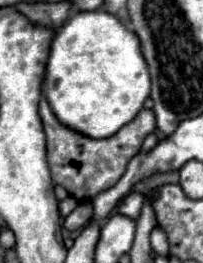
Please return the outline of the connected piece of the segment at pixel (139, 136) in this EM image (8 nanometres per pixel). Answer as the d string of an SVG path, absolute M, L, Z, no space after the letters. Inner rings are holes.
M43 95L39 101L39 115L47 135L47 163L51 169L53 185L63 185L77 201L91 201L91 197L97 193L113 187L125 173L127 163L139 153L143 139L155 131L155 113L151 109L141 109L131 123L107 139L93 139L61 125Z

